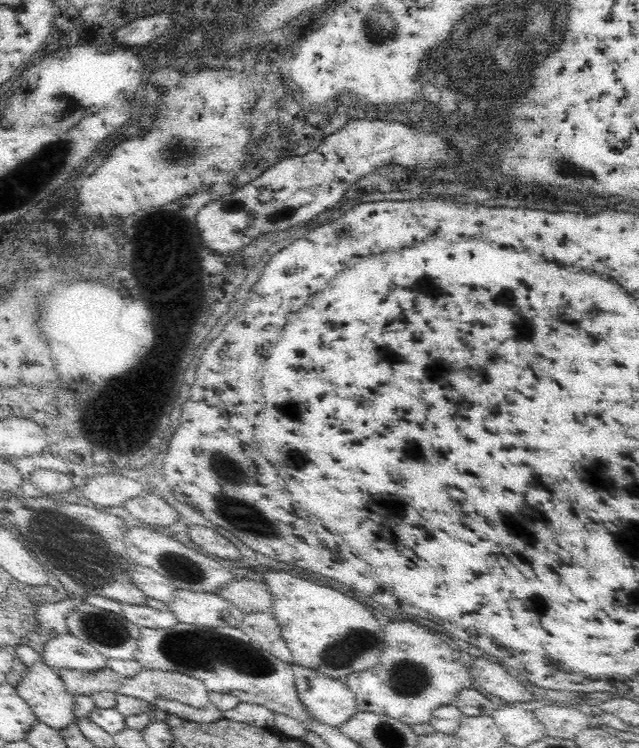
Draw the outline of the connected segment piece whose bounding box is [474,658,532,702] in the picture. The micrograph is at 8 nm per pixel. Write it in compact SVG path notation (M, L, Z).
M484 658L474 660L474 676L478 684L486 690L486 694L490 692L506 702L530 702L532 700L532 694L518 680L514 680L498 664L492 664Z

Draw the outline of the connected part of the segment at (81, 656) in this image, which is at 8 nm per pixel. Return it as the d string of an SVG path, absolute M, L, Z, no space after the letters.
M69 632L51 638L43 648L43 660L52 670L78 670L94 674L107 668L108 659Z

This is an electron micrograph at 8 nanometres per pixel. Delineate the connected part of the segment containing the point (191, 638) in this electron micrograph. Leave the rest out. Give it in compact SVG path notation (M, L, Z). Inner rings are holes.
M177 622L168 629L139 628L139 633L133 659L144 670L192 676L202 681L208 692L228 693L240 702L264 705L273 713L295 718L307 729L316 722L296 695L292 666L254 645L238 627L206 628Z

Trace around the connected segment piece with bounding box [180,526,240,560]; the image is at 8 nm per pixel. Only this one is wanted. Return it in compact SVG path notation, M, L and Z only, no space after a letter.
M190 526L188 534L180 534L182 538L194 542L200 546L202 552L209 556L218 556L226 560L236 560L239 555L239 549L234 546L236 542L228 542L228 538L222 538L220 534L216 534L210 528L202 528L202 526Z

